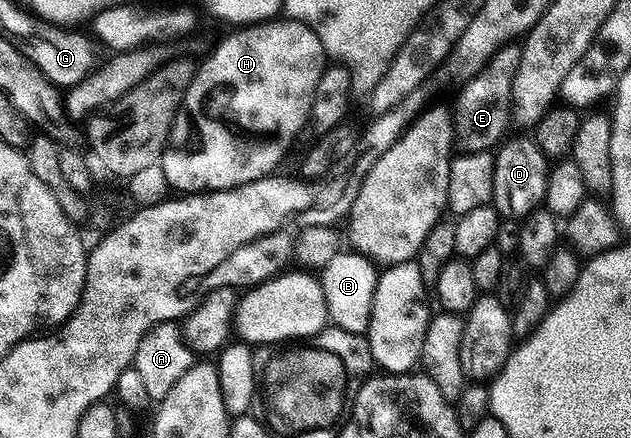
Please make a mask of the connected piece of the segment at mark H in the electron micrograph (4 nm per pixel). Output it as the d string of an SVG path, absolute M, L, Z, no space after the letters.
M277 17L267 23L250 23L237 26L208 56L199 60L194 81L190 81L190 89L186 89L184 105L176 114L172 123L172 132L168 135L168 145L160 157L159 164L164 167L166 181L169 188L176 193L203 193L209 191L228 191L232 187L241 187L247 183L256 183L260 179L267 179L272 171L284 159L284 154L292 147L292 142L300 135L300 130L310 123L314 89L318 89L318 77L322 77L326 66L326 56L322 41L304 23L287 17Z

